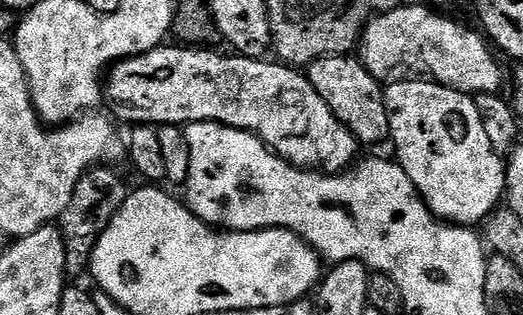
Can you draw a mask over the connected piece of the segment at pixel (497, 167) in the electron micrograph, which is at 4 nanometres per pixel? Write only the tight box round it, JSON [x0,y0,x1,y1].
[385,79,505,226]

